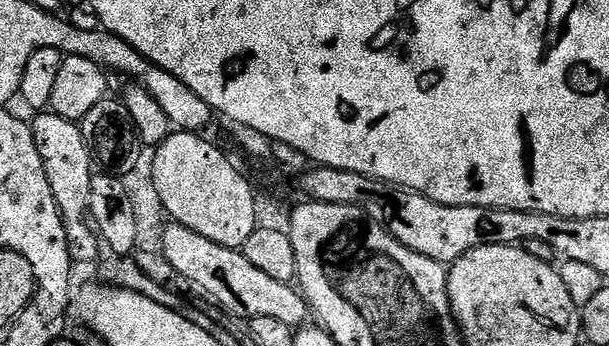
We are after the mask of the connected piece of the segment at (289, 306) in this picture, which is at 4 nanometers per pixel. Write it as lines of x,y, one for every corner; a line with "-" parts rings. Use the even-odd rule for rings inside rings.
179,224
165,225
162,253
196,290
205,290
218,305
225,306
230,313
244,320
270,316
290,327
300,328
310,318
310,307
295,285
273,280
266,276
266,272
254,268
240,250
214,244
214,240
206,240
206,236
190,232
190,228

